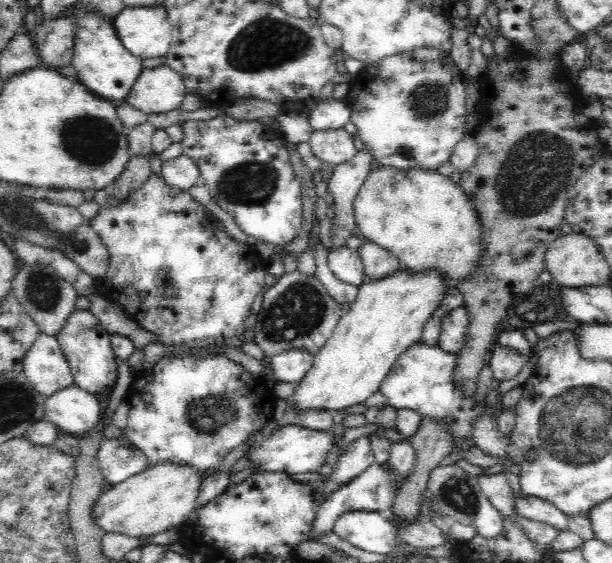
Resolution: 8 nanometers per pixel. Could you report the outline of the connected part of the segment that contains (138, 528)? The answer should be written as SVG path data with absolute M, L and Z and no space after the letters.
M172 462L147 465L141 473L136 473L101 493L92 509L94 523L105 532L111 531L136 538L154 536L171 527L180 528L195 509L201 482L207 474L190 465Z

